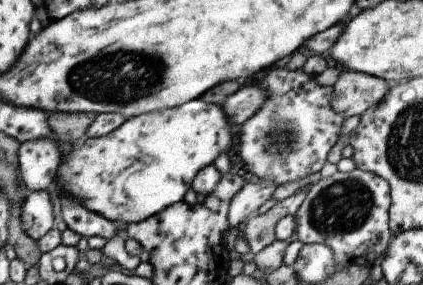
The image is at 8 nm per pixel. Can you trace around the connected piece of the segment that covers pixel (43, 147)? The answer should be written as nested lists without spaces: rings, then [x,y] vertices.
[[[41,137],[20,144],[18,151],[19,169],[25,185],[30,191],[51,190],[57,169],[62,160],[59,142]]]

